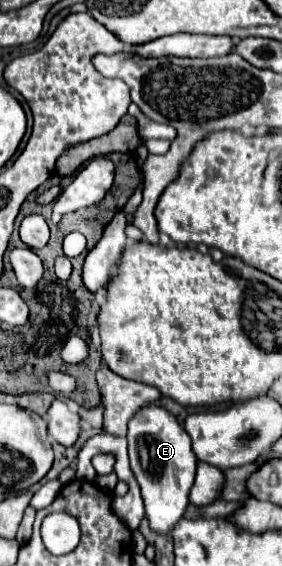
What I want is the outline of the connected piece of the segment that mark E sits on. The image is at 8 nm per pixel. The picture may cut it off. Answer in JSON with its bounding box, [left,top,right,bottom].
[127,405,197,537]

